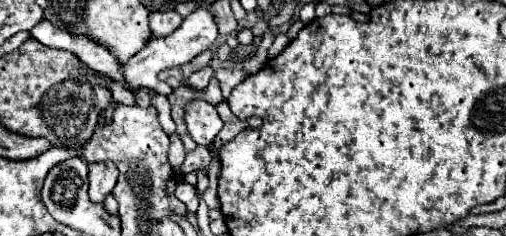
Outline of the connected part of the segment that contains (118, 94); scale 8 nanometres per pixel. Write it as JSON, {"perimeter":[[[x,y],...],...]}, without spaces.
{"perimeter":[[[110,82],[108,86],[110,86],[110,90],[112,90],[112,98],[114,98],[118,104],[121,103],[128,106],[135,105],[134,94],[128,90],[124,90],[124,88],[120,88],[118,82]]]}

